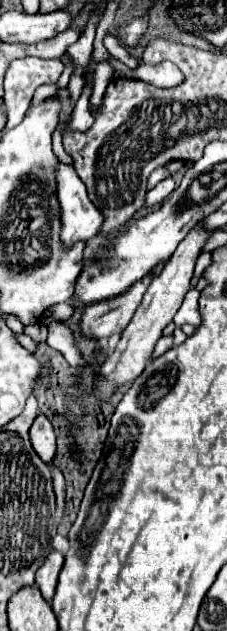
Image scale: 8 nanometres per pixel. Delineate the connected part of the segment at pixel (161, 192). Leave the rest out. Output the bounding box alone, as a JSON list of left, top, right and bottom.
[146,178,176,206]

